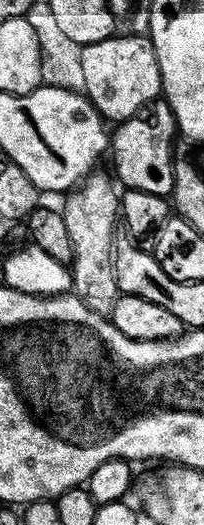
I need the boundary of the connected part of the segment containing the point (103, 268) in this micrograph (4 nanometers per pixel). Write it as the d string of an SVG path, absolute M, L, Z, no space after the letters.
M102 171L90 174L75 190L66 196L62 214L72 243L73 293L87 303L97 314L107 317L112 314L120 289L113 267L113 239L120 212L120 194L116 184Z

